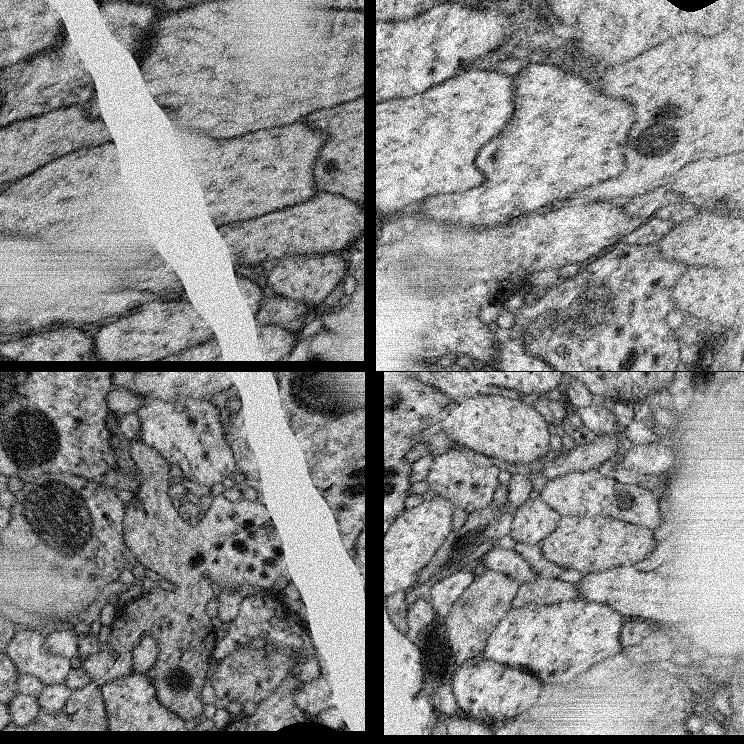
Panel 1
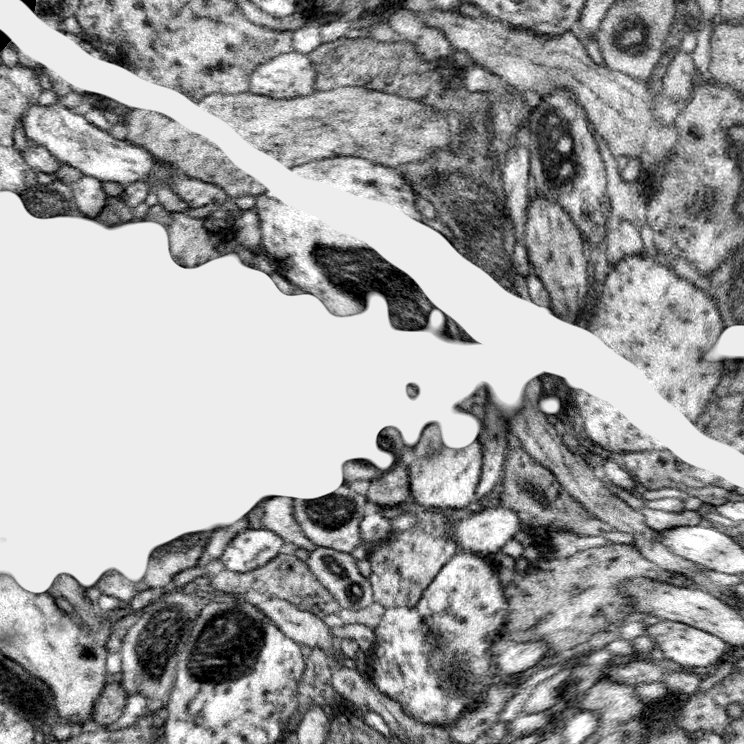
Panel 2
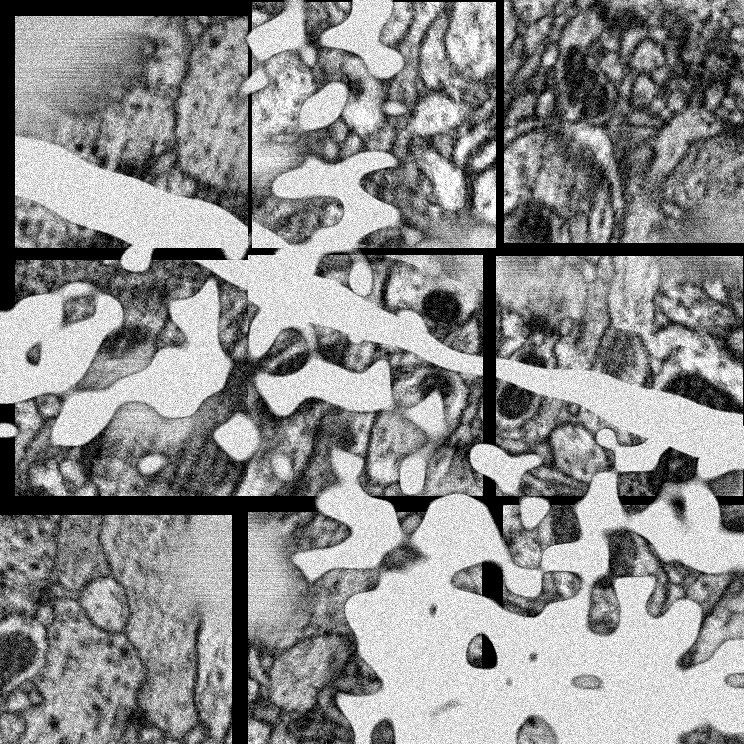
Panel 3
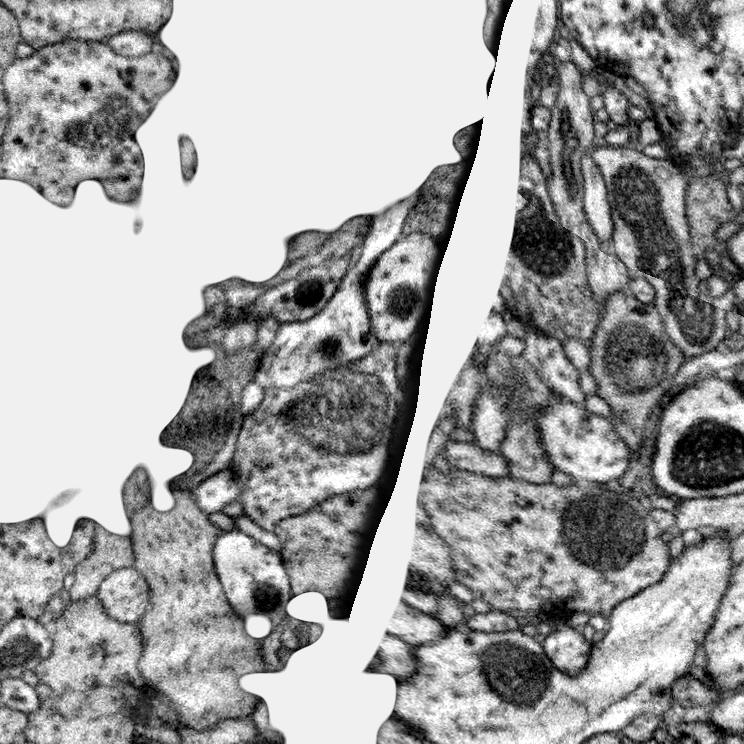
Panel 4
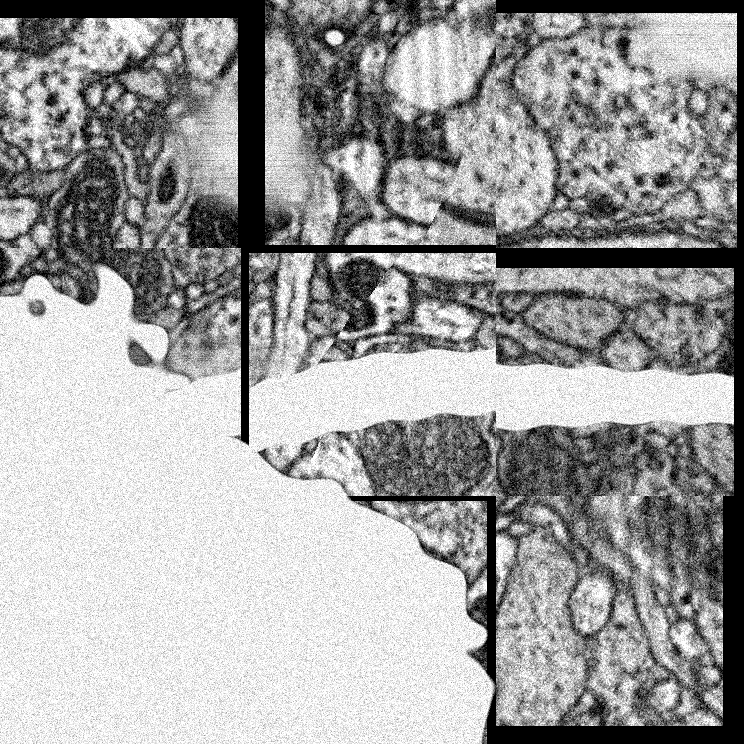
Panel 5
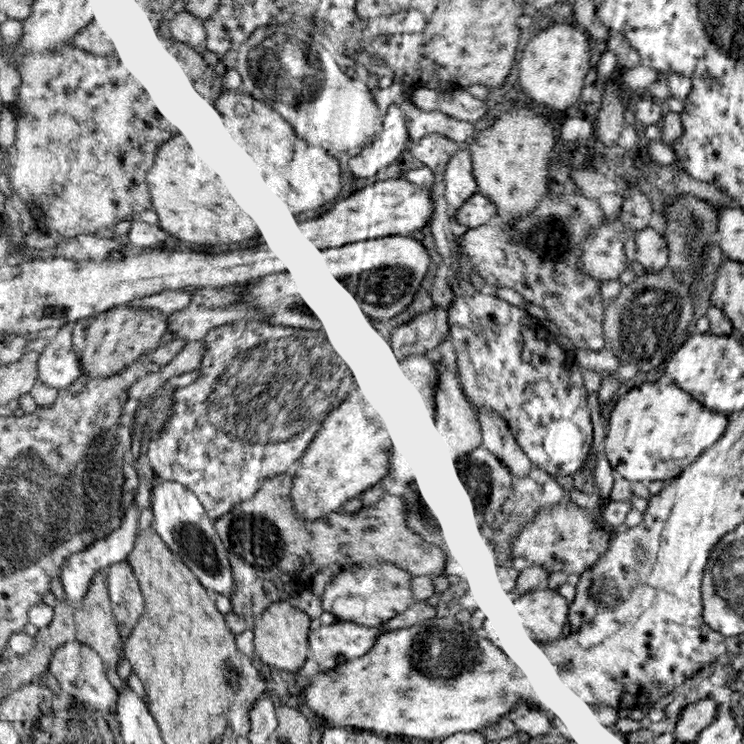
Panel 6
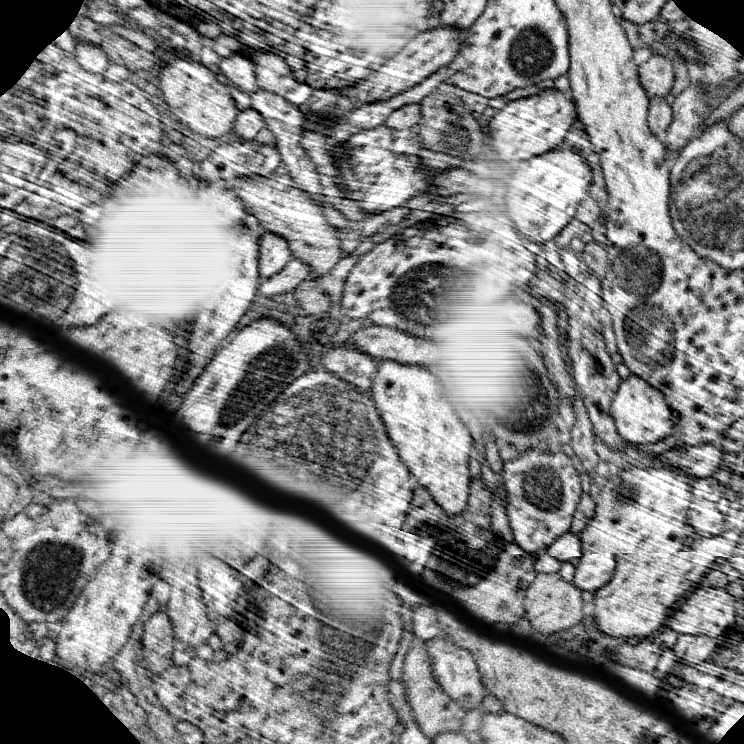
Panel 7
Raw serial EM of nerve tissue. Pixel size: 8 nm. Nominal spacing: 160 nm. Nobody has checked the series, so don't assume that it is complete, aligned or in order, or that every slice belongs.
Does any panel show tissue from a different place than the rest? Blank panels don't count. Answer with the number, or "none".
1

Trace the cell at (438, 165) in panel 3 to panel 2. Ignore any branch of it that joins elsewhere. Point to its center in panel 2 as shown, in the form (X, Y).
(489, 530)

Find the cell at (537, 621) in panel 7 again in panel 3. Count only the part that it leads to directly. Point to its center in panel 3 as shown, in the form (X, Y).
(299, 673)

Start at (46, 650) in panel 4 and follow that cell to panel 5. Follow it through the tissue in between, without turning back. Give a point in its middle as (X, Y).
(682, 635)

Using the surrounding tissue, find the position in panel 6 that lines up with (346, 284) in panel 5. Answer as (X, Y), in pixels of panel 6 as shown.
(419, 285)

